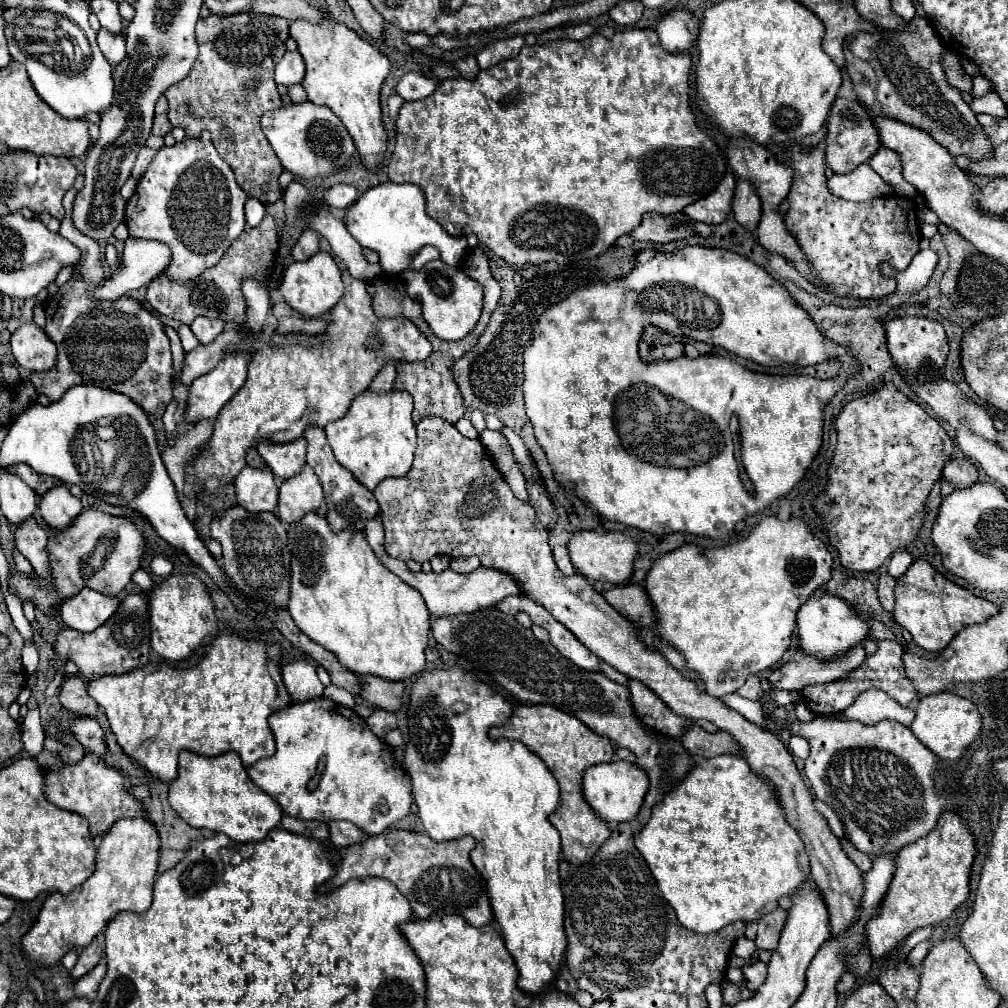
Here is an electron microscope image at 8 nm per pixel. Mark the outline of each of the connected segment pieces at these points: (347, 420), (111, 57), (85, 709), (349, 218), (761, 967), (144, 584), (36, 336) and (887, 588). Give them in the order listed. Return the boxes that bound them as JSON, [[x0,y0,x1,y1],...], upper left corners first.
[[324,390,416,490],[98,28,126,66],[60,678,98,718],[346,180,468,274],[742,962,766,992],[132,568,153,591],[10,322,56,372],[878,572,896,612]]

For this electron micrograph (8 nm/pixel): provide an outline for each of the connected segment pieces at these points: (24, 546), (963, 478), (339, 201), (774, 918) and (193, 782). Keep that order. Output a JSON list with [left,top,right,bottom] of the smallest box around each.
[[14,518,48,576],[942,456,978,488],[324,184,358,208],[754,908,788,950],[168,750,282,842]]

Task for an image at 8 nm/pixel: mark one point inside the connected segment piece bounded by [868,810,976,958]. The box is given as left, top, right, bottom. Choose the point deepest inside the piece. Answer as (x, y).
(931, 881)

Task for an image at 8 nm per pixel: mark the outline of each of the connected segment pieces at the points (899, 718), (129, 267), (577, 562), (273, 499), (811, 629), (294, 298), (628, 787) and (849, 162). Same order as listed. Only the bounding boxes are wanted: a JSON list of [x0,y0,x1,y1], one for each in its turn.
[[840,690,914,725],[96,236,172,300],[568,530,638,586],[234,466,278,512],[798,594,866,658],[278,252,344,316],[584,760,648,822],[826,98,880,174]]

